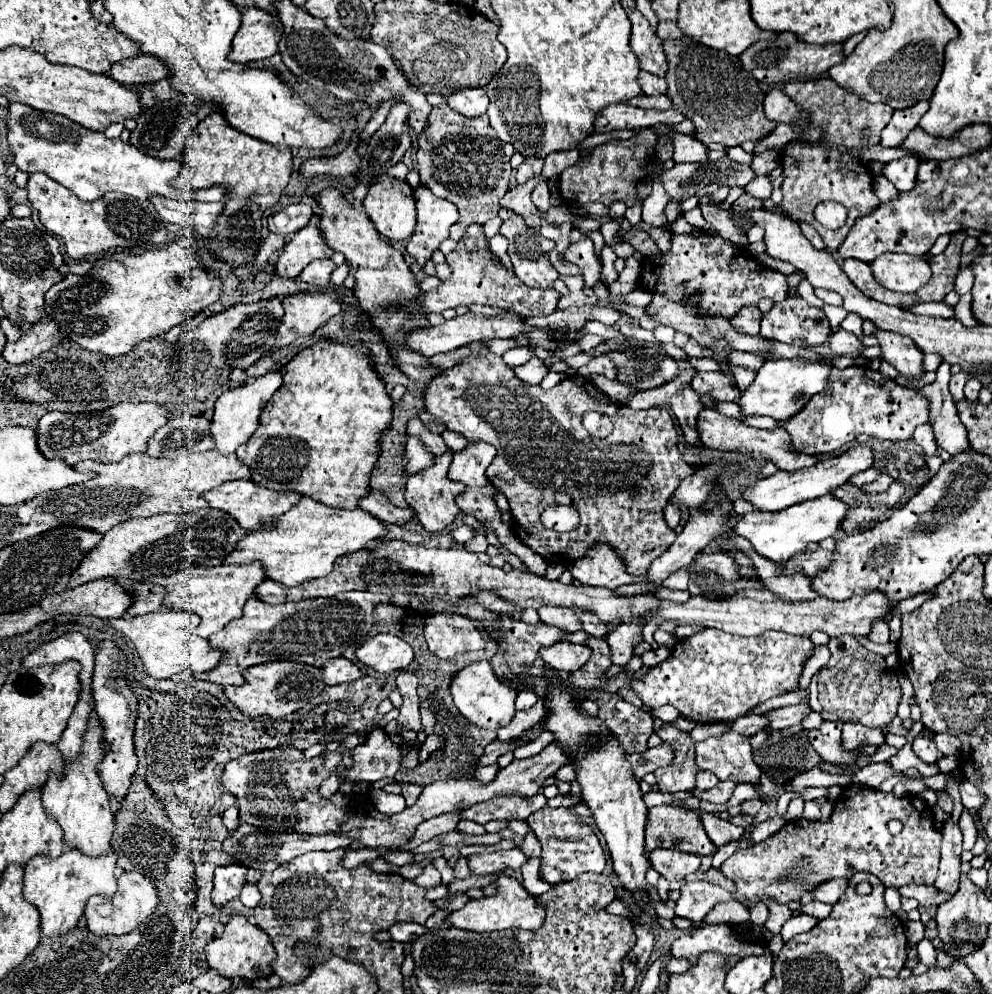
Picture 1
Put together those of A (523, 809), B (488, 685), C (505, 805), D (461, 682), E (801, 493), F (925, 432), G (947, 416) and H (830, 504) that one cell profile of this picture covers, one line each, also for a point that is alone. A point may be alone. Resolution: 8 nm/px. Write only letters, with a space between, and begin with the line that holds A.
A C
B D
E
F
G
H

